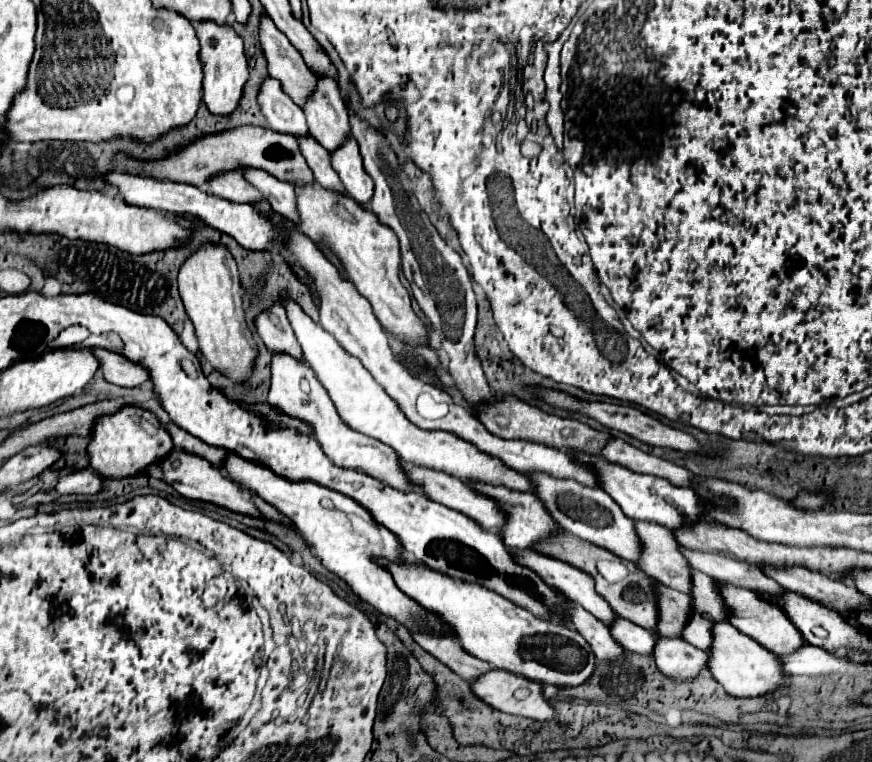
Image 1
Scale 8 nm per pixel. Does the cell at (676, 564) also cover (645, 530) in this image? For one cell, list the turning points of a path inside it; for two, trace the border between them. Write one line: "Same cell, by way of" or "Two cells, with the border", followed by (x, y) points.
Same cell, by way of (665, 544)

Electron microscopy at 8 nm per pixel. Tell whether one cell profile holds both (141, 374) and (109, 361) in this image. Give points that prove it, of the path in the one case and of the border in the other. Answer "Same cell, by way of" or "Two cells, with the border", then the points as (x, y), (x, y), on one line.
Same cell, by way of (125, 370)

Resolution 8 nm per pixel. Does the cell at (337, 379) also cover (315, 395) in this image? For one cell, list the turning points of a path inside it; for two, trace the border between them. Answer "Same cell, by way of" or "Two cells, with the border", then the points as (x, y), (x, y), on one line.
Two cells, with the border (303, 357), (314, 369), (322, 386), (328, 391), (342, 420), (350, 428), (370, 436), (370, 438), (384, 442), (384, 444)

